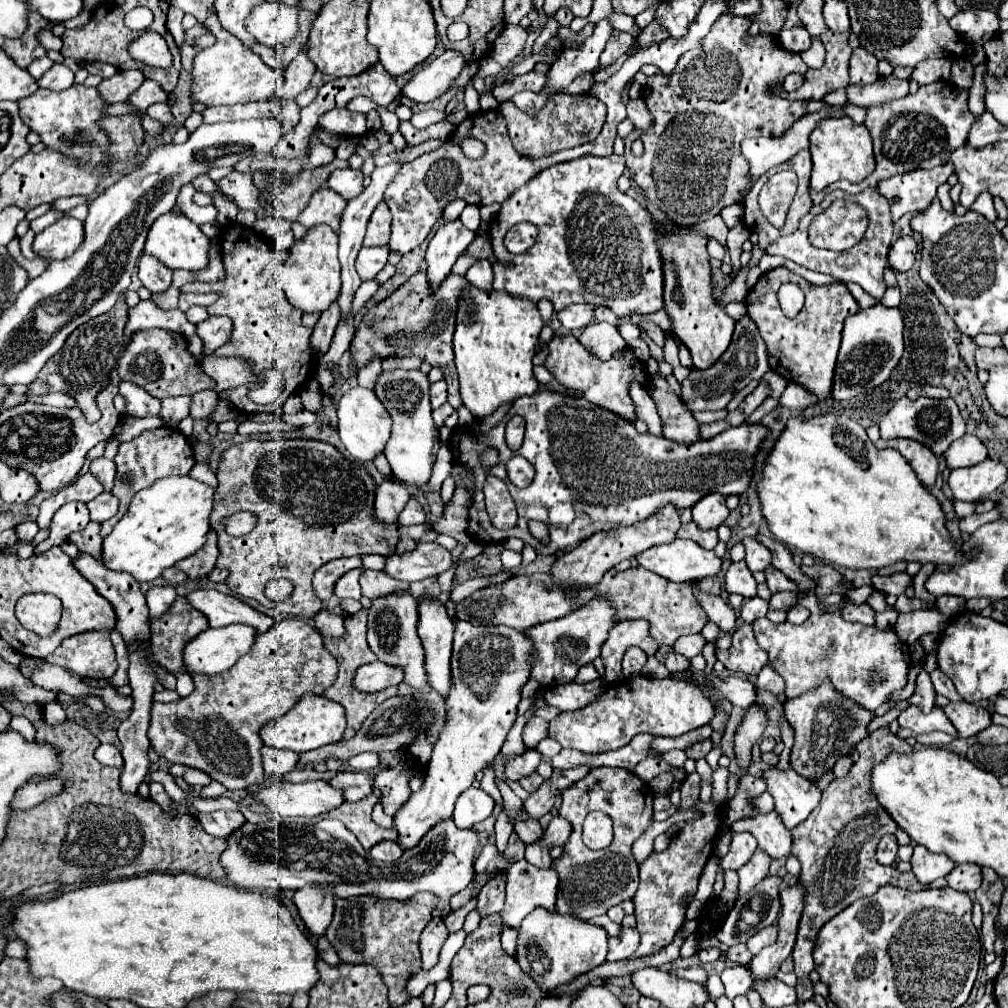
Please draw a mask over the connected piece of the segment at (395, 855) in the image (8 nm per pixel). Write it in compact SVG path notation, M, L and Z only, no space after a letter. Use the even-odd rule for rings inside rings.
M381 841L369 849L369 855L377 861L397 861L403 855L403 847L397 841Z

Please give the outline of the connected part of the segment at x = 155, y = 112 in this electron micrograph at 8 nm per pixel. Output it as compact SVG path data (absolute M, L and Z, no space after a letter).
M157 102L151 105L151 115L148 116L159 121L162 125L173 124L174 117L171 113L171 107L166 102Z

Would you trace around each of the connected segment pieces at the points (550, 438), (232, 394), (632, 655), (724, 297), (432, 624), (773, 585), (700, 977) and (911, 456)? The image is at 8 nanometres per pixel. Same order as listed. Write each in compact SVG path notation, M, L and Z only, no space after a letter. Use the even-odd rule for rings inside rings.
M539 391L533 397L519 397L515 405L511 405L509 413L501 419L501 423L491 429L487 435L473 437L467 431L453 433L453 479L459 479L469 467L475 475L475 495L469 509L469 535L473 541L503 541L507 537L519 537L525 543L533 545L539 555L559 553L567 547L573 547L577 541L591 537L601 529L633 525L649 515L653 515L665 503L673 503L679 509L693 507L701 497L709 493L721 495L741 495L749 489L755 457L765 441L769 429L761 423L749 425L743 423L739 427L727 429L713 439L701 439L693 445L677 445L665 437L655 437L651 433L639 435L635 425L615 417L611 411L601 409L583 397L559 395L549 391ZM521 415L527 423L525 441L515 455L523 455L535 467L535 479L529 487L517 487L511 483L507 475L507 461L513 457L513 451L505 443L505 423ZM485 447L493 447L499 453L497 465L485 469L479 461ZM495 475L507 483L507 489L517 505L517 525L503 531L495 529L483 497L485 477ZM555 503L571 503L575 507L575 521L567 527L549 527L549 543L537 541L529 531L529 521L541 521L547 525L547 511ZM579 511L587 513L595 523L603 527L579 527Z
M235 387L235 389L227 389L227 391L219 391L219 399L233 403L243 413L269 411L269 405L257 405L249 399L249 387Z
M639 647L627 649L627 653L623 655L623 675L625 677L639 675L643 665L645 665L645 661L647 661L647 653L643 653Z
M745 267L745 269L741 270L734 281L723 290L721 296L716 299L718 304L725 306L731 302L745 301L749 292L746 286L746 277L749 269L751 269L751 267Z
M429 597L419 605L419 637L425 649L425 669L431 687L445 699L451 691L453 621L445 605Z
M773 565L765 569L765 575L767 575L767 587L771 589L771 593L777 593L777 591L797 591L797 585L793 581L789 581L783 573L779 573L779 569L775 569Z
M671 967L669 969L671 975L677 975L677 977L685 977L689 981L697 981L701 985L705 985L705 977L707 973L701 969L701 967L691 967L691 969L677 969L677 967Z
M879 439L875 445L877 445L877 449L893 447L899 453L903 453L903 457L915 469L915 473L921 479L921 483L925 487L929 487L929 489L933 487L935 477L937 477L937 471L939 471L939 461L937 461L935 453L931 453L931 449L927 449L923 443L911 441L911 439L889 439L889 441Z

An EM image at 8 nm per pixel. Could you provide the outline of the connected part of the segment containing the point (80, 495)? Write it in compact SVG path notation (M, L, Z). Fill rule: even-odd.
M91 473L79 475L71 485L59 489L57 493L53 493L51 497L47 497L47 499L41 503L41 511L39 511L39 517L37 517L39 529L49 529L55 511L57 511L59 507L63 507L65 503L69 503L69 501L87 503L87 501L91 501L93 497L97 497L101 491L103 491L101 483L99 483Z

